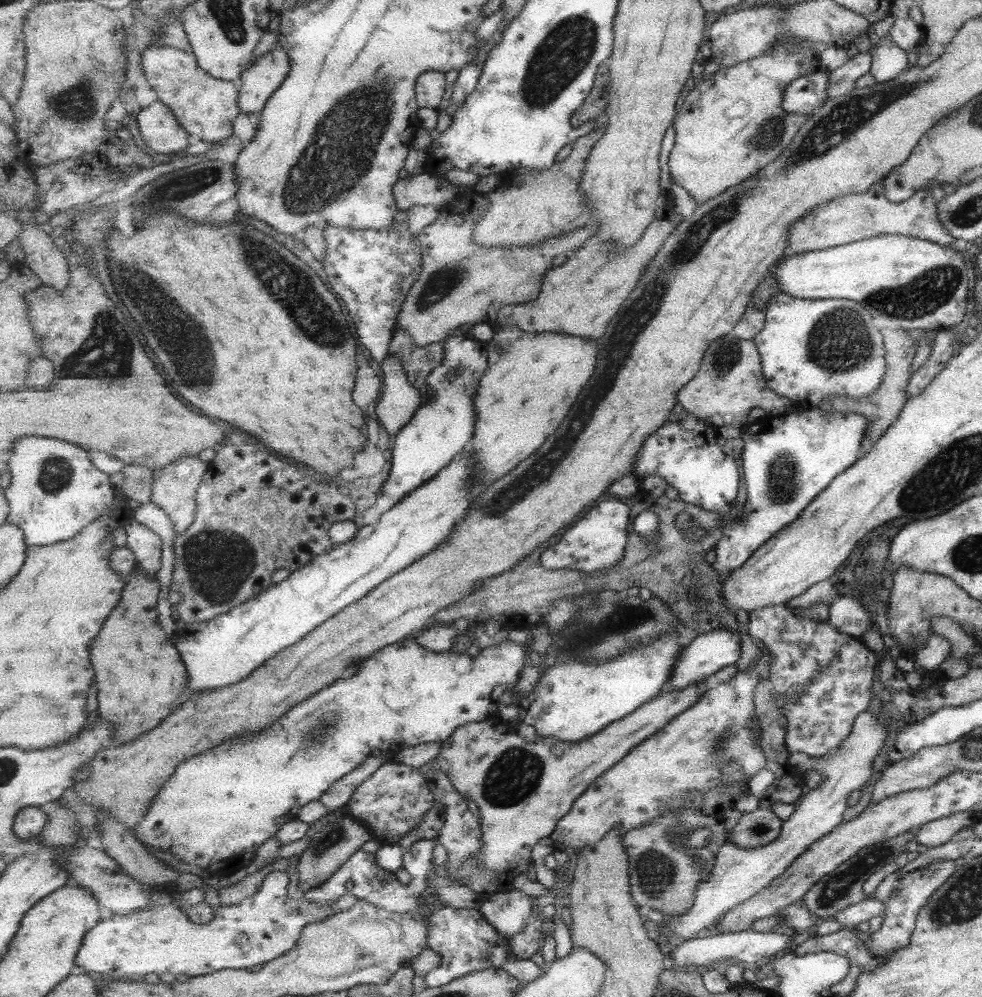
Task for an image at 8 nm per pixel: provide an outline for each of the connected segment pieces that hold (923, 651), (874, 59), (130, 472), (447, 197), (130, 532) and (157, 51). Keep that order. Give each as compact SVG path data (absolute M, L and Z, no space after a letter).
M931 631L923 646L915 652L913 672L920 675L935 672L936 667L948 656L951 649L948 640Z
M885 33L880 36L879 46L871 54L870 69L868 72L875 82L886 82L905 70L907 66L906 52L900 50L890 41L890 36Z
M125 464L122 471L125 473L125 482L118 488L120 494L141 504L152 501L154 489L154 469L144 464Z
M429 172L399 179L394 188L394 196L400 210L411 210L413 206L429 204L439 208L459 198L457 192L458 185L443 176L435 176Z
M133 520L123 526L127 535L126 547L133 552L136 565L139 565L150 577L155 579L162 567L163 538L147 528L146 525L139 523L139 521Z
M153 46L141 56L145 78L152 90L174 112L187 132L197 134L201 141L211 143L219 144L234 139L233 122L242 112L238 83L211 76L191 51Z

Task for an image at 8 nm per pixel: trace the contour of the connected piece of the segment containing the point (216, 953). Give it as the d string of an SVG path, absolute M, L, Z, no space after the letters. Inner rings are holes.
M280 871L268 875L261 891L251 896L243 903L235 906L221 905L215 910L215 919L207 924L191 922L185 910L179 910L175 903L155 905L147 911L133 915L112 915L102 919L97 926L86 932L86 939L79 949L75 964L78 971L92 974L107 974L115 981L131 981L142 979L151 972L157 975L163 972L188 974L191 977L201 976L212 971L226 969L249 969L257 964L263 965L275 960L278 956L286 955L297 946L303 936L304 926L309 923L321 922L335 916L339 911L335 905L317 905L307 901L305 896L294 898L290 896L290 877Z

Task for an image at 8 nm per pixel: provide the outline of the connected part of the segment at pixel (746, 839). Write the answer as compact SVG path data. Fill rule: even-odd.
M767 808L739 814L735 826L730 830L730 839L736 847L744 849L762 847L780 834L782 820Z

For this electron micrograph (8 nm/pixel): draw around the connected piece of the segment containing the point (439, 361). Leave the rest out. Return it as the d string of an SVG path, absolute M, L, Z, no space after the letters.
M395 329L390 352L399 356L411 384L419 389L421 406L425 406L431 397L436 398L435 391L428 386L428 380L434 368L443 364L445 358L444 341L420 347L405 331Z

